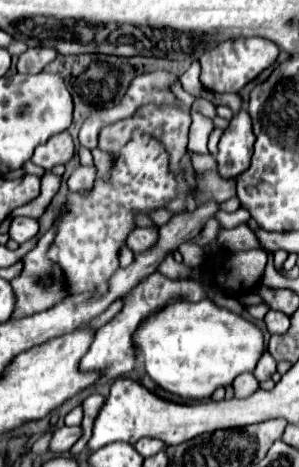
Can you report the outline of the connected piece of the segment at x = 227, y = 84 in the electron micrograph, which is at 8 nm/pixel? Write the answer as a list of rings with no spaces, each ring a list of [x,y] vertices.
[[[250,37],[250,39],[226,41],[208,49],[200,57],[200,65],[202,65],[200,81],[204,89],[214,93],[238,93],[246,83],[254,81],[264,69],[268,69],[278,59],[278,55],[280,55],[280,49],[268,39]]]

